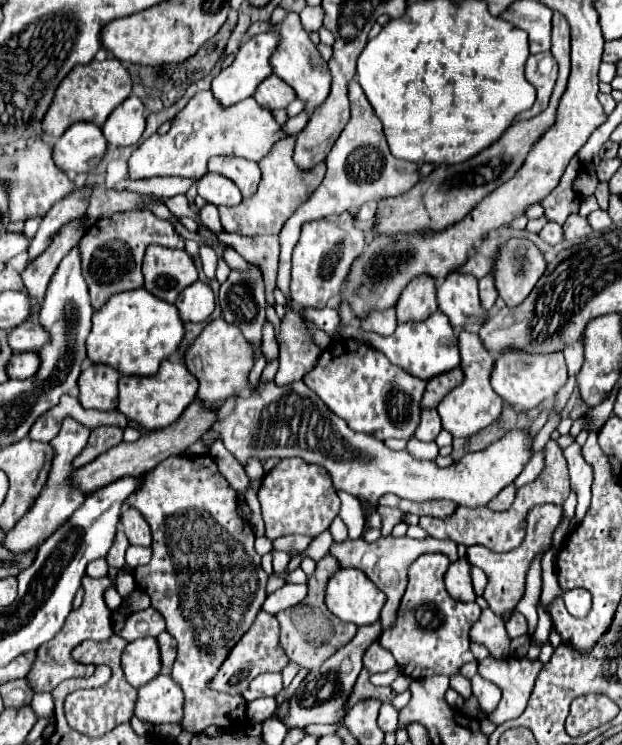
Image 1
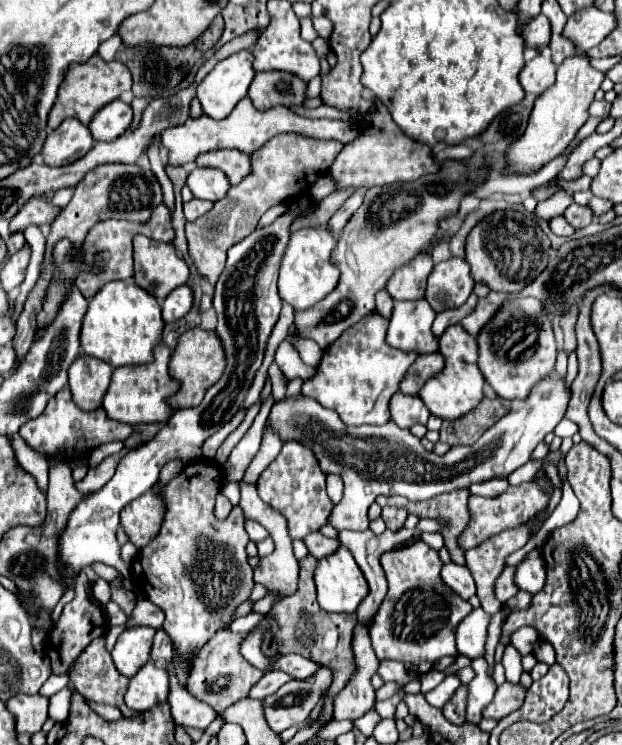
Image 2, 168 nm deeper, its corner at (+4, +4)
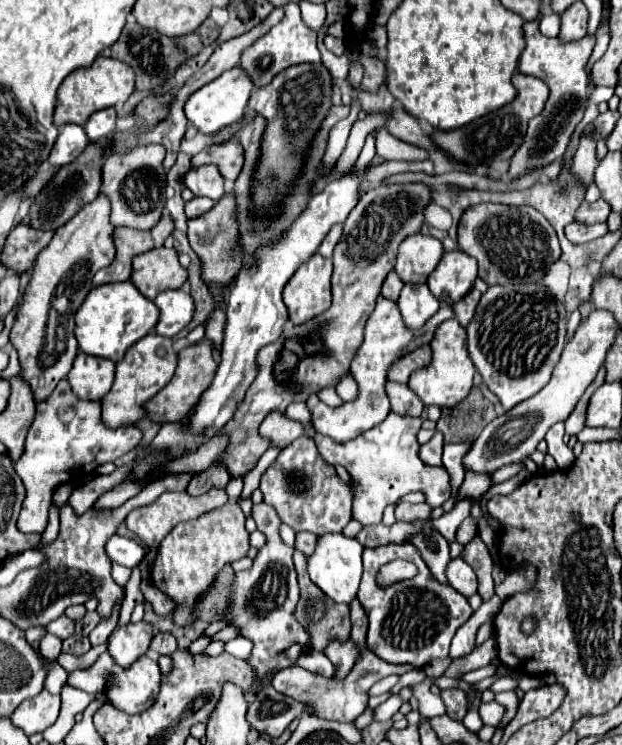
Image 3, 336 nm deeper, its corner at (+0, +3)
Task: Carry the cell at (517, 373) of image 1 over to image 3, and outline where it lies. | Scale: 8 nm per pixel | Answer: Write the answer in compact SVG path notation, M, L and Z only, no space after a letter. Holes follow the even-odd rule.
M491 285L481 295L475 315L467 325L467 353L475 369L481 373L483 383L497 395L505 411L533 397L549 383L551 371L565 347L565 325L567 311L545 285ZM531 347L537 351L545 349L545 357L539 365L535 365L537 353L527 355Z

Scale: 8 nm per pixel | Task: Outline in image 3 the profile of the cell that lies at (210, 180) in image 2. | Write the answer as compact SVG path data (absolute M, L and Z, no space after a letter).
M215 165L189 169L185 175L185 185L193 191L195 197L211 197L213 201L219 201L225 193L225 179Z

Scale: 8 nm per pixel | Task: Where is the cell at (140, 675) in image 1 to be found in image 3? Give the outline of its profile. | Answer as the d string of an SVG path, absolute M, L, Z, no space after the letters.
M145 621L127 623L111 633L107 641L107 651L119 667L129 667L141 655L145 655L151 639L153 639L153 629L149 623Z

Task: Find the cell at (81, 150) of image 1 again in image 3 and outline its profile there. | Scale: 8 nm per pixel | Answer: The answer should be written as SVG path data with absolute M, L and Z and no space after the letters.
M73 123L63 125L53 145L53 151L49 155L49 163L55 167L73 163L81 155L81 151L87 147L87 143L89 139L85 137L85 131L81 125L73 125Z

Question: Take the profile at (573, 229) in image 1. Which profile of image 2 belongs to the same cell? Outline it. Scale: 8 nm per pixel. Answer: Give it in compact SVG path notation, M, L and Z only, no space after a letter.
M571 204L571 206L565 210L563 218L565 218L575 230L581 230L581 228L585 228L585 226L591 224L591 220L593 220L593 212L591 212L587 206Z

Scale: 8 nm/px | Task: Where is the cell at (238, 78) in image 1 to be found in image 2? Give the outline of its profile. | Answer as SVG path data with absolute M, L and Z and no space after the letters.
M251 50L235 52L217 62L197 86L197 98L203 106L203 112L217 120L229 116L235 104L247 96L253 76L255 68Z

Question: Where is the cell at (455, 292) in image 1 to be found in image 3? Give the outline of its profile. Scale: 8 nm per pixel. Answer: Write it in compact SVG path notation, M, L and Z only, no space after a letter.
M455 249L441 257L439 265L429 275L427 285L439 301L453 305L455 301L465 297L465 293L469 293L475 277L477 277L477 261L467 253Z

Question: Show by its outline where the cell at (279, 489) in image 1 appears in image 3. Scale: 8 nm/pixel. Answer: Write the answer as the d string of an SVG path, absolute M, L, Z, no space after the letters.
M307 437L295 439L279 453L279 457L263 473L259 489L263 493L263 501L271 505L279 519L295 531L309 531L315 535L337 533L353 519L353 487L337 477L335 467L319 457L315 443Z

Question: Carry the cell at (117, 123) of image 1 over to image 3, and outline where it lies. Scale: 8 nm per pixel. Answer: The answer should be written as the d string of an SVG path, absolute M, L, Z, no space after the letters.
M113 107L101 109L101 111L93 113L93 117L89 117L89 121L85 123L83 129L91 141L99 141L101 137L107 137L113 133L115 119L117 119L117 111Z

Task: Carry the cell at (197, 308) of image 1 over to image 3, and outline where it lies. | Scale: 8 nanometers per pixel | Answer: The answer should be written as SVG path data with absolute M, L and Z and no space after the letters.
M181 289L163 291L153 303L159 309L159 321L155 325L157 335L175 337L193 317L193 299Z

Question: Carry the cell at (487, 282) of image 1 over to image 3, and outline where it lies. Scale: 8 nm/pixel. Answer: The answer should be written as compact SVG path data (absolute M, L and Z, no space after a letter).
M379 295L377 299L377 307L371 313L367 327L365 327L365 341L361 345L361 349L357 351L353 363L351 363L351 375L359 385L359 399L351 401L351 403L343 403L341 407L333 409L329 405L325 405L323 401L319 401L317 395L311 395L307 399L307 409L311 411L311 421L313 421L313 429L325 437L331 437L333 441L349 441L355 439L357 435L361 435L363 431L371 429L373 425L381 423L389 413L389 399L385 393L385 383L387 383L387 369L393 361L397 361L399 357L403 357L405 353L413 351L415 347L429 343L433 339L433 333L437 329L439 323L443 323L445 319L453 317L453 309L447 305L441 305L439 311L421 327L425 331L419 329L407 329L407 325L403 323L403 317L399 313L399 307L395 301L389 301L385 297Z

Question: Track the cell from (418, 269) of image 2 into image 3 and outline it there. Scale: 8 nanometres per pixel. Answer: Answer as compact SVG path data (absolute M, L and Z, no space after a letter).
M419 231L405 237L405 241L399 245L395 271L405 283L425 283L431 271L437 267L441 255L441 241Z

